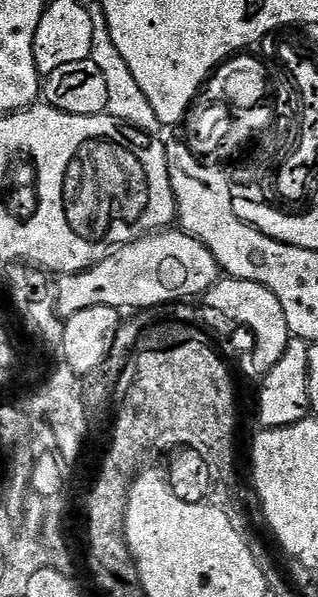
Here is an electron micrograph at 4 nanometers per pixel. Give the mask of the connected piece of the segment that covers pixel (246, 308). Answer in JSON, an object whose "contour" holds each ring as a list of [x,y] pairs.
{"contour":[[[229,276],[219,277],[218,281],[206,291],[204,295],[205,306],[218,306],[218,310],[226,310],[230,318],[238,318],[238,322],[250,322],[254,330],[258,330],[258,354],[252,359],[252,365],[259,370],[259,375],[266,375],[284,356],[284,348],[288,348],[291,332],[288,320],[284,317],[284,308],[280,308],[280,300],[264,288],[264,284],[256,284],[252,280],[240,280]]]}

